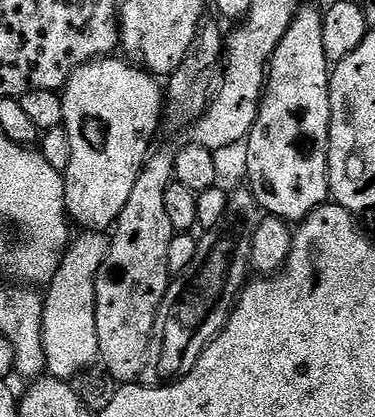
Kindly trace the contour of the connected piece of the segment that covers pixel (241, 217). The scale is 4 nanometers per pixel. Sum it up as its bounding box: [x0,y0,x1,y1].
[155,189,263,380]

